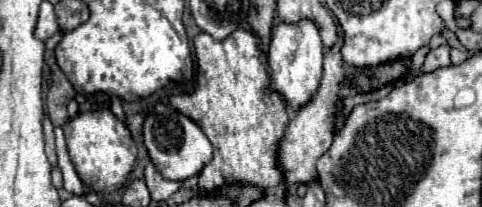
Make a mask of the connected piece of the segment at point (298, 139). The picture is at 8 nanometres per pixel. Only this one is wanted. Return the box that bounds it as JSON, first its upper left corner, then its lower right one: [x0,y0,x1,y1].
[277,20,345,187]

